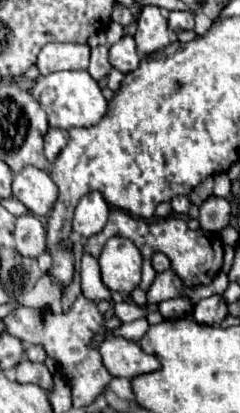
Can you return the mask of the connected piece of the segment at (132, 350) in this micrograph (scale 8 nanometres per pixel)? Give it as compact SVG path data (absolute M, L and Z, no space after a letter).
M112 336L100 344L100 356L108 372L116 378L136 378L140 374L156 372L162 364L156 356L146 354L138 342Z

